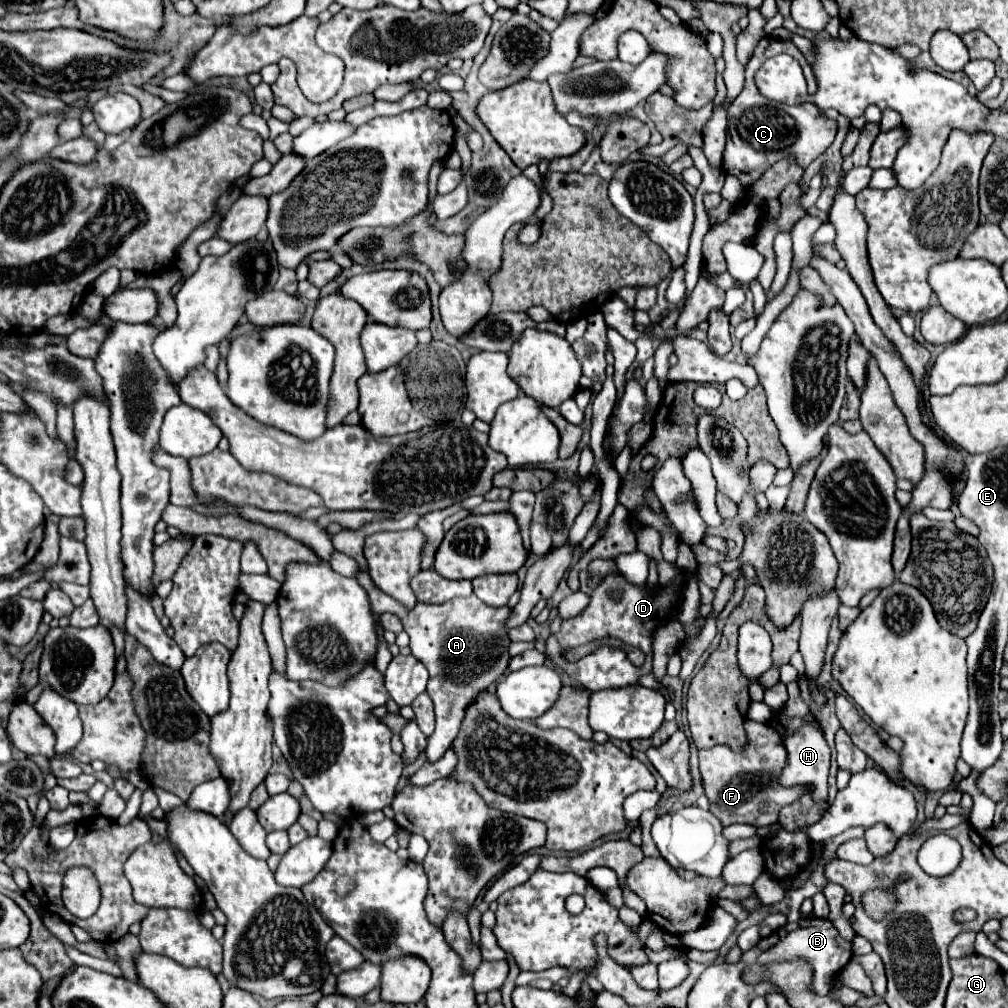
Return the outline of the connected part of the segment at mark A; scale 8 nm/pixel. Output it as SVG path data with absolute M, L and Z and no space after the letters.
M360 572L358 582L364 586L370 610L376 616L385 612L396 612L402 618L404 632L410 636L412 654L426 666L430 672L428 678L428 696L434 702L436 710L436 730L428 738L426 756L430 762L436 762L446 748L452 746L454 738L460 732L462 718L466 718L468 706L476 702L476 698L486 692L494 682L498 682L510 662L510 654L502 652L504 646L510 644L506 622L512 616L512 608L490 608L482 604L474 594L468 598L454 598L444 604L416 604L414 610L406 612L394 598L386 596L378 590L370 576Z

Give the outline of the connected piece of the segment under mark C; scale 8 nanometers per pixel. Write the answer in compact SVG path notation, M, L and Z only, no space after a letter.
M770 36L758 42L758 46L746 66L744 90L728 108L728 130L726 130L728 138L726 138L724 160L722 160L722 170L730 176L736 176L744 188L750 188L752 184L756 184L768 168L772 168L776 162L780 162L782 158L786 158L790 154L800 158L800 166L806 168L812 160L816 160L834 142L834 136L838 132L836 120L824 118L822 110L816 104L800 104L800 106L778 104L774 100L764 98L758 92L754 74L760 70L762 62L766 62L768 58L772 58L776 54L790 54L792 58L796 58L804 70L804 76L808 82L808 92L816 94L816 90L818 90L818 82L816 82L812 68L808 66L802 52L792 42L776 40Z

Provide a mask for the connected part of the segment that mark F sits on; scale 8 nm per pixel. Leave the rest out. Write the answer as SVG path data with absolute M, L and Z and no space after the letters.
M746 720L748 746L742 752L732 752L726 744L700 750L700 776L704 792L710 800L710 812L714 812L724 826L744 822L756 826L770 826L778 822L778 814L784 806L792 804L804 796L808 786L782 786L778 782L782 770L786 768L788 752L784 748L782 736L768 724L758 724Z

